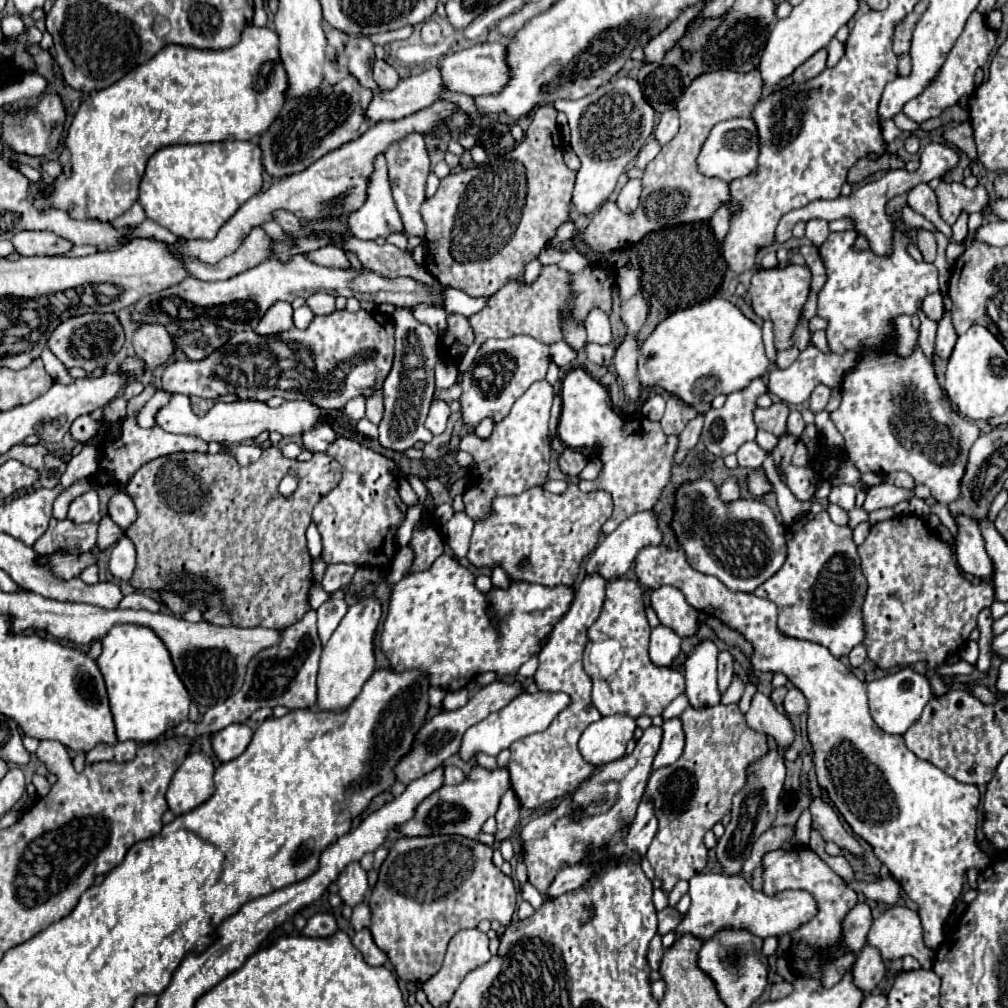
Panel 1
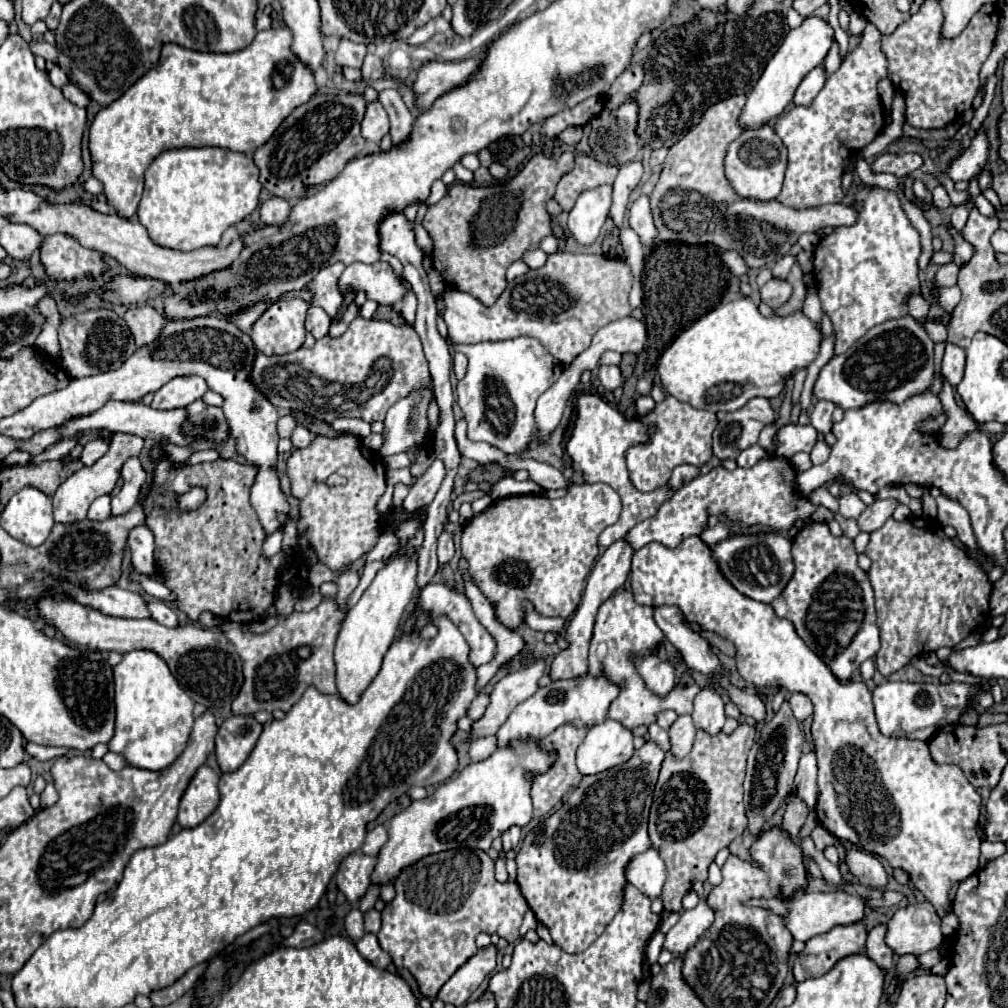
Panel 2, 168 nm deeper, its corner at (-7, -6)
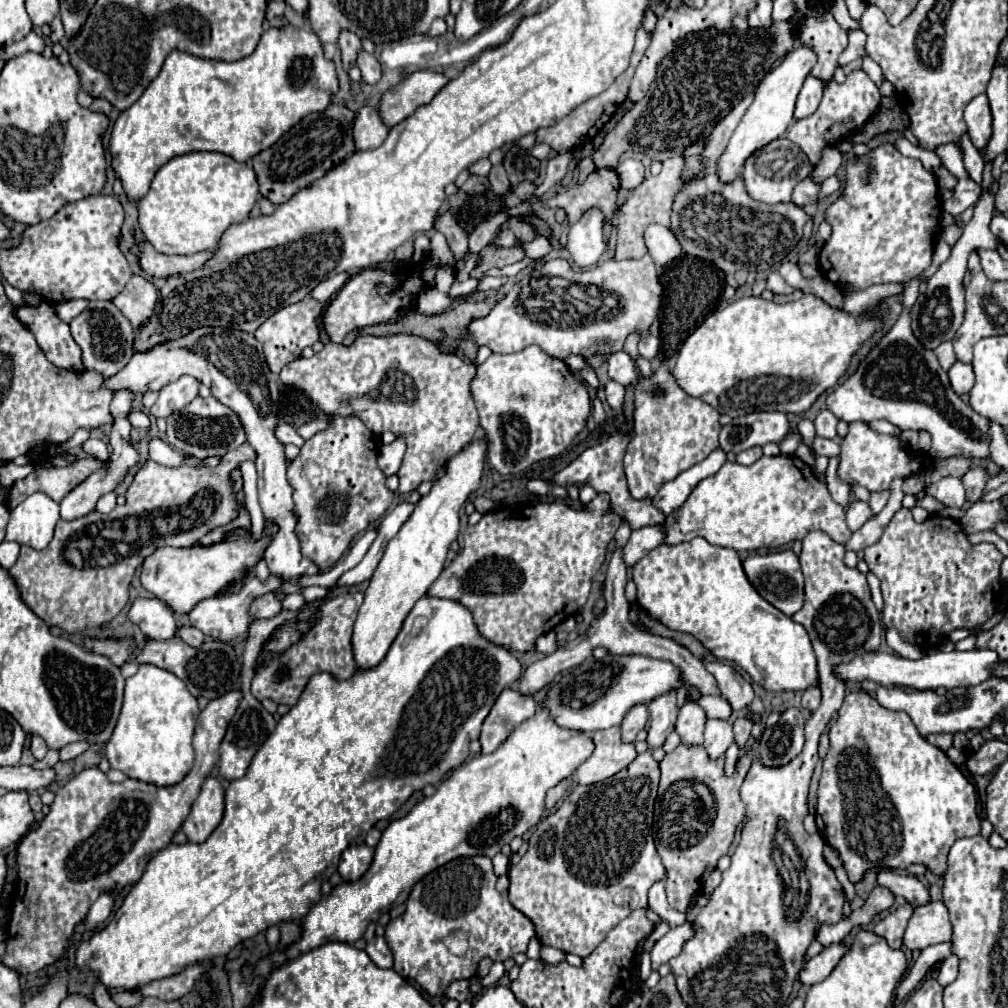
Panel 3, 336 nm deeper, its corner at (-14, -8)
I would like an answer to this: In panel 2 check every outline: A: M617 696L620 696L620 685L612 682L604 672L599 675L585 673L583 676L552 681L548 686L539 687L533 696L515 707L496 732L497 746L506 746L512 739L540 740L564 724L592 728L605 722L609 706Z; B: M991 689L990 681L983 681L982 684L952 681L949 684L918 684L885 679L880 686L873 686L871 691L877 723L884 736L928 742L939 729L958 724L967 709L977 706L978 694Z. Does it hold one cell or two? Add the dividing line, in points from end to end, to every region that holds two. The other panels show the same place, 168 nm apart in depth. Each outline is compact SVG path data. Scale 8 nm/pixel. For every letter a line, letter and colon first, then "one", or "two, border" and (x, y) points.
A: one
B: one

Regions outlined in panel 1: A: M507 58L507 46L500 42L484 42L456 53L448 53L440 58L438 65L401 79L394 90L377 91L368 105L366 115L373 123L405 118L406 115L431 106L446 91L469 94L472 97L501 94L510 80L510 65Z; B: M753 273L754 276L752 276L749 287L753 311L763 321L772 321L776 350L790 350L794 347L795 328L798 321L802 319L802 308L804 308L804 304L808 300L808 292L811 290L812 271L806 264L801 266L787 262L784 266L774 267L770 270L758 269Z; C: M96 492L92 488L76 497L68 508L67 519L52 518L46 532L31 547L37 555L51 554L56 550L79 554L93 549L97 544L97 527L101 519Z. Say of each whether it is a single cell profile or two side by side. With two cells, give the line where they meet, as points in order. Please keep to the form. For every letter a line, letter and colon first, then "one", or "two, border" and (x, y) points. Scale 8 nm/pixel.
A: two, border (439, 64), (441, 79), (445, 83), (447, 90)
B: one
C: two, border (67, 519), (75, 523), (93, 522), (97, 526)

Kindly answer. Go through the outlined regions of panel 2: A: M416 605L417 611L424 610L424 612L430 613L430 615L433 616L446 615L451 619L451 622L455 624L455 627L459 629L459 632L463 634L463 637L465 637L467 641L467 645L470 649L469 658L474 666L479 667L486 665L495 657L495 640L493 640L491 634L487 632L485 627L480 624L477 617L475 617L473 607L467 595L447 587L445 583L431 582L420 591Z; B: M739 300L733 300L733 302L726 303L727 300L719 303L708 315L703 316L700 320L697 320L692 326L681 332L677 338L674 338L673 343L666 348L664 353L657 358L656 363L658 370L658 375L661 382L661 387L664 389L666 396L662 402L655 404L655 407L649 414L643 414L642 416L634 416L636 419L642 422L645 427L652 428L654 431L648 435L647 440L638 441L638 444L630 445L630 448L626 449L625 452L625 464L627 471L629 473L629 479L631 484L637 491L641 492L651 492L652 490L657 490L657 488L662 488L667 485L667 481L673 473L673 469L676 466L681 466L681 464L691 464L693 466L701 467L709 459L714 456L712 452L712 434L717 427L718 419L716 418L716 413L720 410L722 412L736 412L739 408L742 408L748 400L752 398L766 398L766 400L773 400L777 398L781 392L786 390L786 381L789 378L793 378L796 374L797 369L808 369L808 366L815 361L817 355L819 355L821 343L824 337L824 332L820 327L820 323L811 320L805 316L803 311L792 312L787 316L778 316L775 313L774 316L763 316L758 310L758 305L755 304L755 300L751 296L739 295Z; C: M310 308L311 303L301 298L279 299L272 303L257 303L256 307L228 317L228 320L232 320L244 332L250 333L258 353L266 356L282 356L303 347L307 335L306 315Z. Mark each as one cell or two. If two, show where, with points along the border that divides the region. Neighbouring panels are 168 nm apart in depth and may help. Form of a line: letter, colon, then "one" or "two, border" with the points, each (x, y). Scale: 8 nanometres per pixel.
A: one
B: two, border (666, 394), (669, 393), (680, 401), (690, 403), (699, 409), (715, 413)
C: two, border (270, 303), (258, 316), (249, 328), (249, 331)

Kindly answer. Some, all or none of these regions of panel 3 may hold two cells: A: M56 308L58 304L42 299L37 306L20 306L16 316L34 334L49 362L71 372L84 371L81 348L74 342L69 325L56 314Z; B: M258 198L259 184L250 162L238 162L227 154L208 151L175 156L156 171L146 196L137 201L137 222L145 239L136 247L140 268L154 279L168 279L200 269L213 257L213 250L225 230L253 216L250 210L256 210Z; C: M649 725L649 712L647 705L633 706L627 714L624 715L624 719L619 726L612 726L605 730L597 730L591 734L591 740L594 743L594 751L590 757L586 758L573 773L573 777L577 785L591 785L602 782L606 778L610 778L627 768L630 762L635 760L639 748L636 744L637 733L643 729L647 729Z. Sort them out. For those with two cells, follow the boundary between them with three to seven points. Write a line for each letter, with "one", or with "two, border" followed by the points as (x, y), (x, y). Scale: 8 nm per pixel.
A: one
B: two, border (145, 240), (156, 250), (166, 254), (191, 254), (205, 249), (212, 251)
C: two, border (619, 725), (621, 738), (624, 741), (635, 743)

